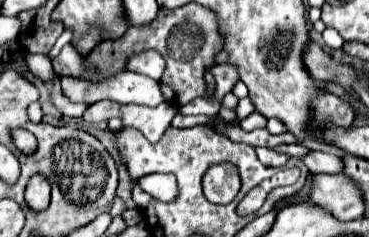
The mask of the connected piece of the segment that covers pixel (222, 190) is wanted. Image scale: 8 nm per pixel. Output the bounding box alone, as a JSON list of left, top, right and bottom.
[203,162,241,204]

